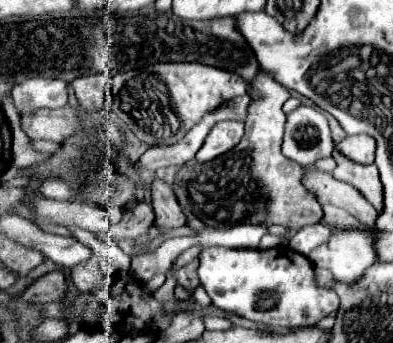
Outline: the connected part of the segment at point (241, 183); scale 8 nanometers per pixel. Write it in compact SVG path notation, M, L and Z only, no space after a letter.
M258 70L256 78L250 82L250 88L254 88L260 96L252 98L248 106L244 138L236 148L214 158L212 162L194 162L188 168L180 168L176 188L178 202L186 212L216 228L230 228L238 222L252 222L266 226L282 224L290 230L300 230L308 224L318 224L324 216L322 206L302 184L302 178L308 170L300 164L292 166L292 160L282 154L282 136L286 124L282 104L290 98L290 92L278 80L274 80L270 72L262 70Z

